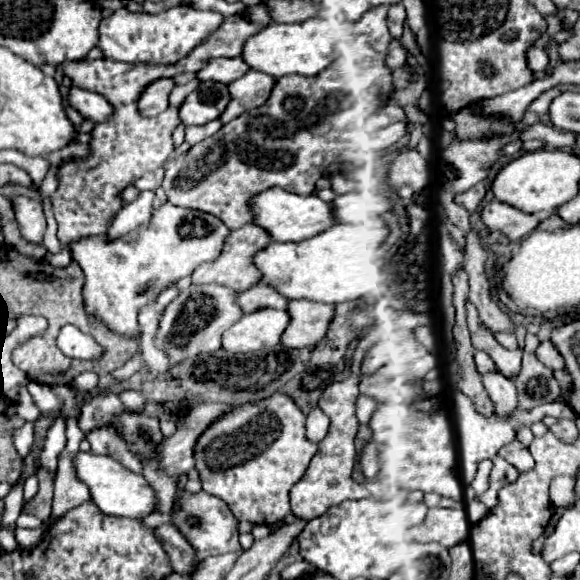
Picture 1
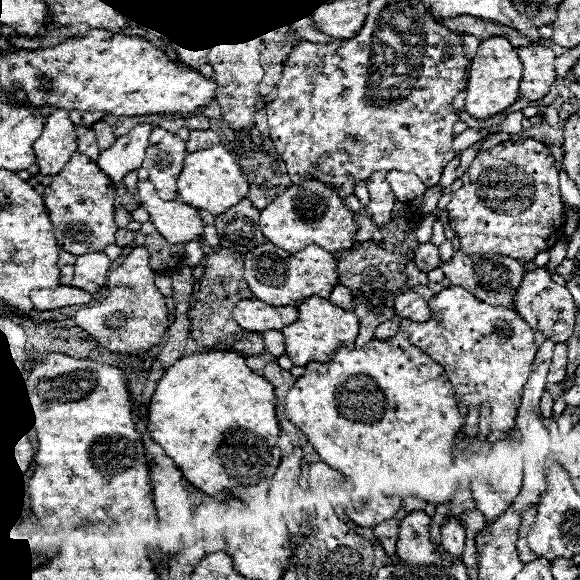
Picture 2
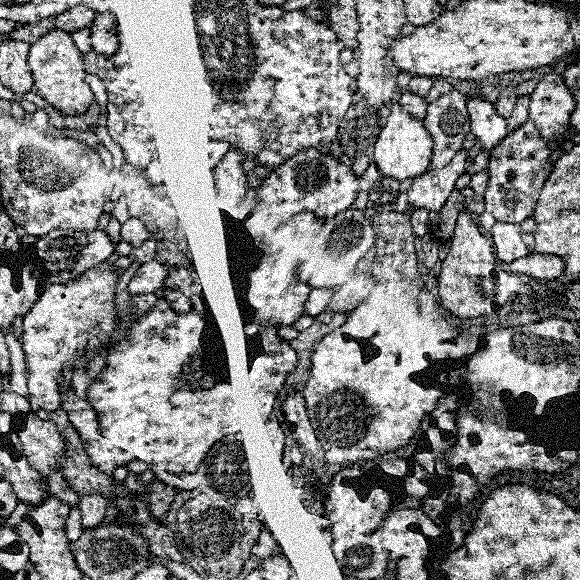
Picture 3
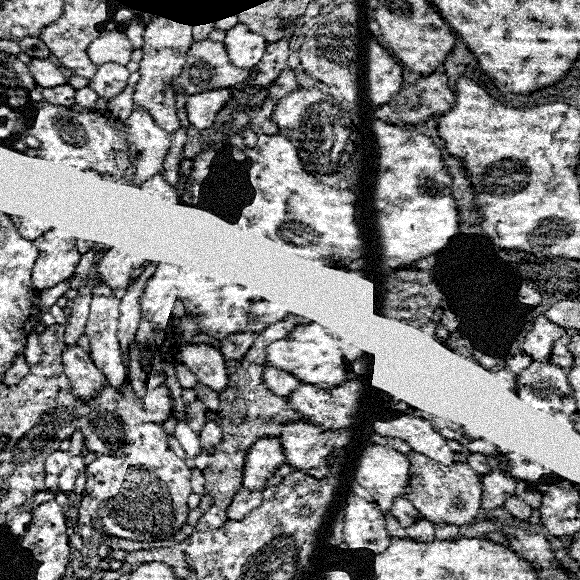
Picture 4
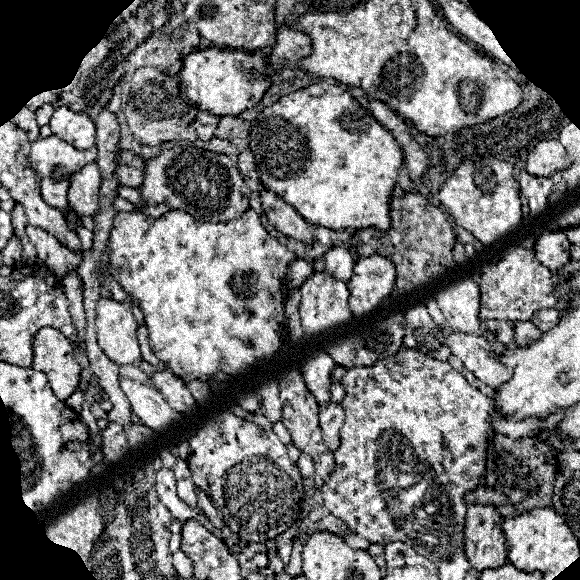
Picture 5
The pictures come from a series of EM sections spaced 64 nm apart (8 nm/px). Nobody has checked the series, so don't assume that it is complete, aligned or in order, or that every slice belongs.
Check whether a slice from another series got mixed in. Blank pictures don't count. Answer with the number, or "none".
1

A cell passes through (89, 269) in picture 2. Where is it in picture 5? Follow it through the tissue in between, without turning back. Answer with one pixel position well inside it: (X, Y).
(534, 190)

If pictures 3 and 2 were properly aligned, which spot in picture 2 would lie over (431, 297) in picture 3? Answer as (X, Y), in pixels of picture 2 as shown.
(178, 331)

